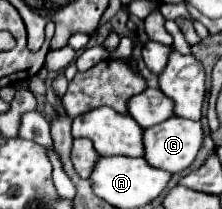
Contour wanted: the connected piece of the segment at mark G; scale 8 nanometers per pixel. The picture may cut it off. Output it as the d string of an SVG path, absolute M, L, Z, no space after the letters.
M171 116L169 120L143 130L145 154L149 166L167 170L171 174L183 172L195 160L201 142L201 122Z

